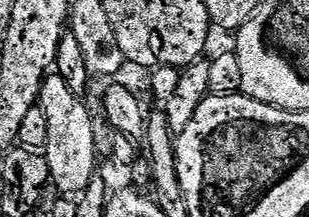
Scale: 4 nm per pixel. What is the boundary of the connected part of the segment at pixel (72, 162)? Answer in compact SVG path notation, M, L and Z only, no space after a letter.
M57 72L49 73L45 77L38 103L48 124L48 134L42 153L47 160L53 187L56 186L58 192L66 196L82 193L97 171L95 136L98 132L82 101L84 100L70 90L67 82Z

